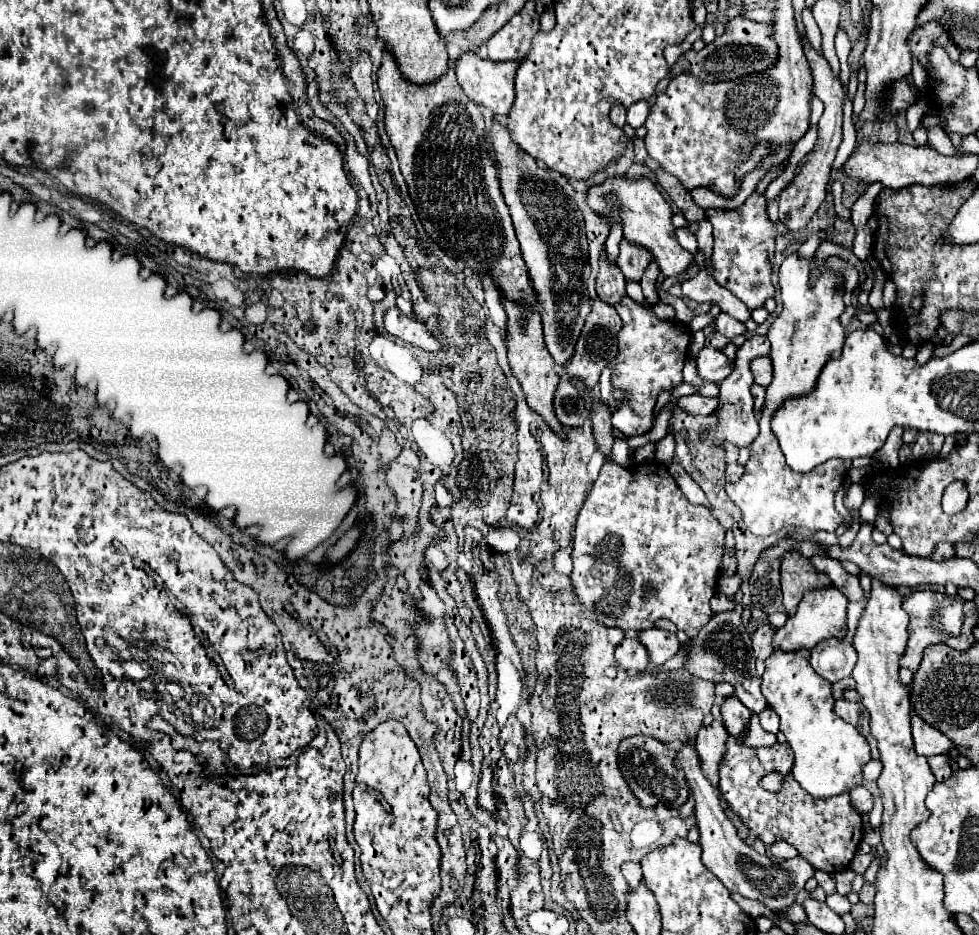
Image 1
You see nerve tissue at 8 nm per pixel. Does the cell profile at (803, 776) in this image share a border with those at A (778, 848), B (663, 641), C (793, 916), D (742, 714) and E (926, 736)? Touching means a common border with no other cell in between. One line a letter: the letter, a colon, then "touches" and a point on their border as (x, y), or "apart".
A: apart
B: apart
C: apart
D: apart
E: apart

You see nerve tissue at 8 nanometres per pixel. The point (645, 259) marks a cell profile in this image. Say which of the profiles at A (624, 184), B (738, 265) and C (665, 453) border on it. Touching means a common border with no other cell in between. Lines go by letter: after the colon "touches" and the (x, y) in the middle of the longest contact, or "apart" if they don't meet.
A: touches (640, 245)
B: apart
C: apart

